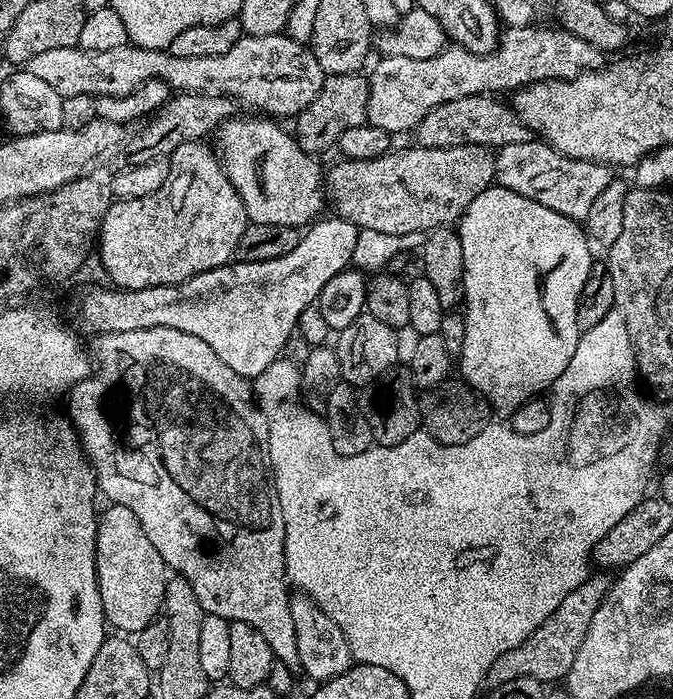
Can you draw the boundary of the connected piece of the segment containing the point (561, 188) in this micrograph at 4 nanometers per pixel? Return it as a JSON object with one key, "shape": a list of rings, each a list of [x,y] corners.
{"shape":[[[533,138],[526,142],[514,142],[510,146],[496,152],[496,178],[495,183],[506,190],[514,190],[514,194],[522,194],[522,198],[530,198],[558,214],[577,222],[587,221],[590,208],[598,202],[598,196],[614,178],[614,172],[609,165],[600,164],[597,160],[575,160],[563,156],[554,150],[543,139]]]}

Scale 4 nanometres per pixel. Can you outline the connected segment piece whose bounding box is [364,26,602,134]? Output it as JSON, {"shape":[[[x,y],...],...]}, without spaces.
{"shape":[[[559,26],[536,27],[509,27],[508,33],[505,31],[499,37],[495,51],[485,55],[472,53],[461,46],[446,46],[434,58],[380,58],[372,76],[367,77],[368,101],[364,111],[367,123],[393,134],[411,133],[416,124],[430,114],[434,106],[442,106],[442,102],[484,93],[502,94],[500,92],[506,88],[515,90],[543,80],[569,80],[601,67],[602,53],[590,42]]]}

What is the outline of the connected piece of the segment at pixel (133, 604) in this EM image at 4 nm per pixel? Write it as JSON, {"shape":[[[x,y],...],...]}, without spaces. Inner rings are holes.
{"shape":[[[110,504],[97,517],[96,579],[105,621],[124,634],[135,634],[153,623],[163,605],[168,568],[154,549],[138,518],[121,504]]]}

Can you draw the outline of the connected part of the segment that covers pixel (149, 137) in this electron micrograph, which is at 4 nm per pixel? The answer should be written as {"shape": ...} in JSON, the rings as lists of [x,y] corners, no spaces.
{"shape":[[[182,92],[173,95],[164,104],[161,104],[155,115],[147,121],[148,124],[141,130],[137,136],[132,136],[128,140],[128,152],[132,155],[130,158],[132,164],[144,164],[148,160],[159,160],[161,158],[171,157],[178,146],[182,146],[191,140],[199,141],[206,132],[213,133],[224,120],[232,119],[234,115],[234,101],[229,96],[202,96],[195,92]]]}

